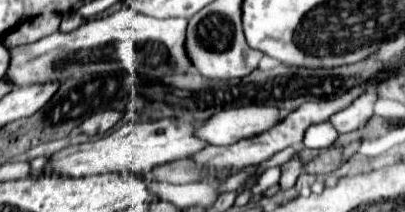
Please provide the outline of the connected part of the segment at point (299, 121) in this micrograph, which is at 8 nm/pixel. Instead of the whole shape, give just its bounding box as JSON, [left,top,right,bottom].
[193,91,363,175]

